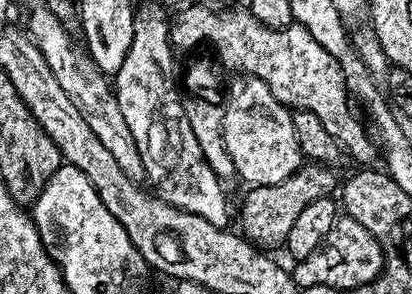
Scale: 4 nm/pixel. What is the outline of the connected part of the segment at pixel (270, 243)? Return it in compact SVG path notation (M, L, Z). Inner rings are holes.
M307 163L300 167L299 170L289 179L285 179L276 185L256 185L248 188L247 194L243 197L243 206L239 209L239 225L242 236L246 237L256 249L260 251L275 251L278 247L286 246L289 231L293 231L293 223L297 223L297 215L301 215L301 211L305 211L305 207L309 207L309 203L313 203L319 197L330 198L336 192L337 181L335 185L334 168L321 165L318 163Z

